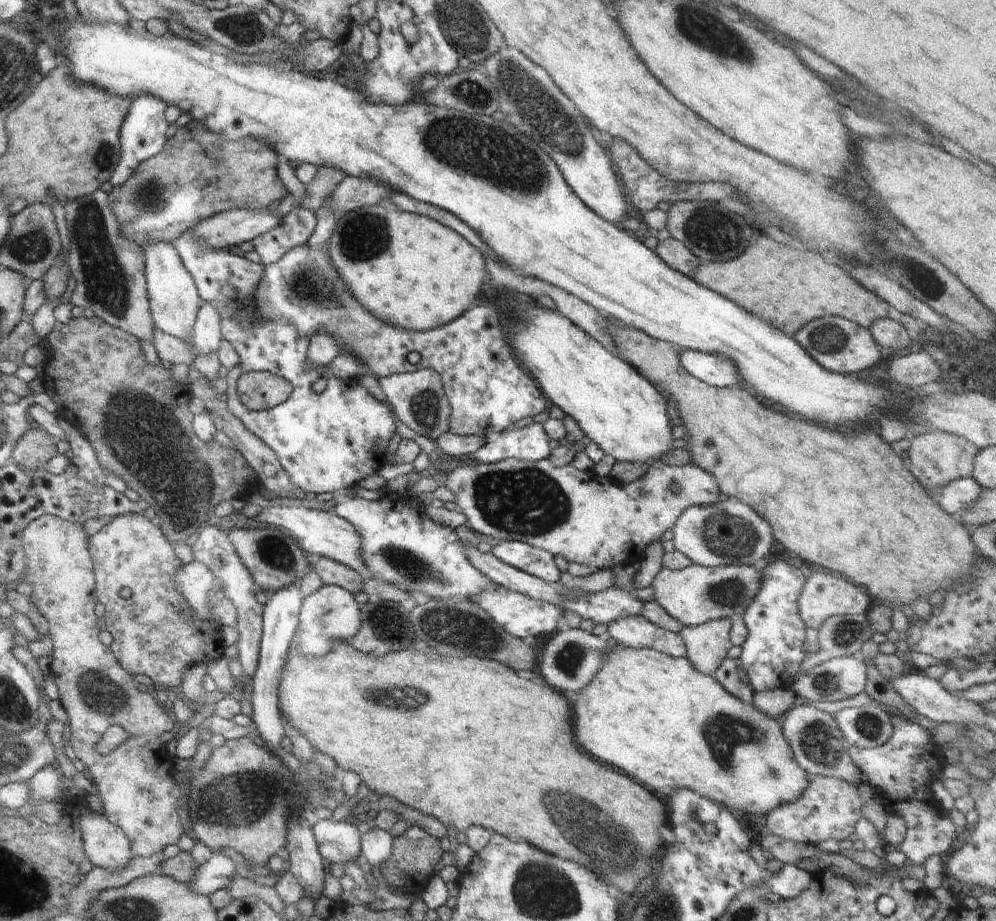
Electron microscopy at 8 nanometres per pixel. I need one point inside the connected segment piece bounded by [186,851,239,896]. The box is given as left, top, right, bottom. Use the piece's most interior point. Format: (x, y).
(216, 873)

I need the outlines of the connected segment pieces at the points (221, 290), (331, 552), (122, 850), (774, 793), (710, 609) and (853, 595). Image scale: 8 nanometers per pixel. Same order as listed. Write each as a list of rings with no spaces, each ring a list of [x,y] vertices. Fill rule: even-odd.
[[[192,229],[184,232],[179,238],[173,239],[170,244],[181,259],[182,265],[195,281],[200,299],[215,306],[221,319],[222,339],[229,341],[238,354],[239,364],[230,369],[226,377],[228,381],[228,388],[226,388],[227,410],[236,416],[249,432],[252,432],[277,453],[282,467],[294,484],[302,488],[306,494],[314,497],[324,492],[342,492],[357,486],[362,478],[374,474],[380,466],[388,463],[386,448],[398,430],[393,410],[382,400],[376,400],[372,394],[358,384],[356,378],[336,379],[331,377],[326,380],[326,388],[322,392],[314,392],[312,386],[317,380],[320,380],[324,370],[323,368],[312,369],[309,366],[307,349],[309,348],[310,337],[301,336],[301,333],[298,333],[292,324],[258,320],[253,314],[253,307],[249,304],[249,298],[261,280],[263,264],[255,264],[228,250],[218,251],[202,247],[193,238]],[[245,371],[267,371],[282,376],[293,385],[293,392],[284,403],[274,406],[272,409],[249,410],[240,403],[237,394],[237,381]]]
[[[270,504],[258,514],[258,521],[271,526],[288,529],[292,537],[296,538],[299,546],[306,555],[320,555],[335,562],[351,567],[354,571],[369,577],[369,571],[365,568],[361,558],[361,541],[356,530],[342,518],[339,518],[333,512],[312,509],[300,504]]]
[[[91,812],[90,815],[81,819],[81,838],[84,842],[85,854],[88,856],[92,867],[102,868],[108,873],[121,872],[135,856],[124,830],[110,823],[104,814],[100,816],[100,814]]]
[[[618,642],[607,653],[605,664],[593,677],[593,680],[579,693],[579,698],[572,703],[574,724],[576,724],[576,736],[580,744],[598,760],[622,770],[630,772],[632,778],[636,778],[640,784],[644,784],[648,790],[660,792],[664,788],[670,788],[670,792],[679,789],[689,789],[698,796],[705,797],[711,802],[723,805],[740,816],[768,815],[772,810],[781,805],[798,800],[804,795],[809,786],[809,776],[795,760],[794,754],[783,736],[780,721],[758,711],[753,704],[743,702],[740,698],[727,692],[712,676],[700,673],[695,665],[687,657],[670,657],[665,653],[653,649],[634,649],[620,645]]]
[[[691,565],[681,570],[661,569],[651,586],[654,599],[668,616],[684,626],[694,627],[713,619],[734,620],[755,599],[761,585],[760,567],[729,565],[704,567]]]
[[[812,572],[808,578],[805,578],[797,601],[797,610],[806,628],[819,630],[830,616],[867,614],[872,604],[872,598],[862,586],[830,572]]]

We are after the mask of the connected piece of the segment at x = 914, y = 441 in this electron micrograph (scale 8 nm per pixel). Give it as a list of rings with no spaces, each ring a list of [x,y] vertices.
[[[932,430],[928,434],[914,434],[910,436],[910,440],[910,450],[908,451],[910,466],[912,466],[910,472],[928,490],[932,490],[932,488],[940,490],[955,479],[973,477],[973,463],[980,450],[976,450],[976,446],[964,438]]]

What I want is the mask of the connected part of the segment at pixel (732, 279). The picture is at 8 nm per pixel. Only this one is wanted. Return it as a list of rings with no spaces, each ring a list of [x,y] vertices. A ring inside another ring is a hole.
[[[760,236],[740,258],[700,264],[692,280],[732,300],[734,304],[742,304],[742,308],[748,308],[750,312],[762,316],[762,320],[782,328],[782,332],[790,337],[804,326],[804,322],[818,316],[828,314],[846,318],[848,296],[856,296],[866,304],[872,298],[872,294],[868,294],[861,284],[852,280],[842,268],[826,262],[818,252],[796,250],[786,244],[778,244],[768,236]],[[786,290],[792,294],[786,294]],[[806,310],[812,310],[814,316]]]

